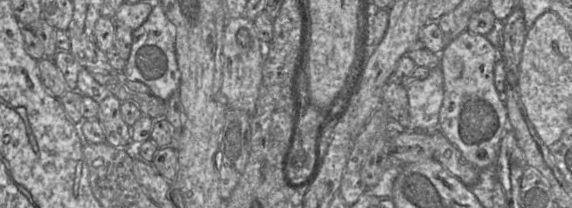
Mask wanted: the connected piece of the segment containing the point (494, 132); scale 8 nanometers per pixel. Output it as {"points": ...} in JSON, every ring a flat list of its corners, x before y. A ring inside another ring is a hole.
{"points":[[465,31,439,54,443,73,444,98,439,113,439,129,478,170,494,164,501,138,508,128,503,97,494,85,494,66,499,53,485,36]]}

